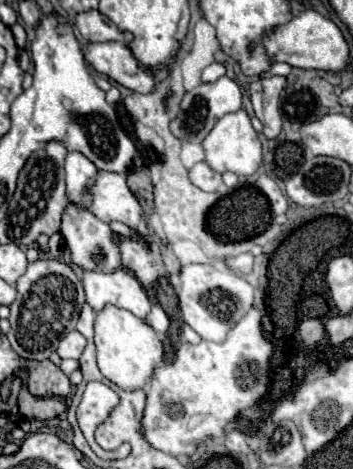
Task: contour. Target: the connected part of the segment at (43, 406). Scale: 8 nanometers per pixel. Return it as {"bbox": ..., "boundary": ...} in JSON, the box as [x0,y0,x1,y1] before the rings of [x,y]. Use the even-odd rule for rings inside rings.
{"bbox":[19,386,67,420],"boundary":[[[27,386],[21,388],[19,392],[19,412],[21,418],[27,420],[51,420],[57,418],[59,414],[63,414],[67,410],[65,400],[55,398],[55,396],[47,396],[47,398],[37,398],[33,394],[29,394]]]}

